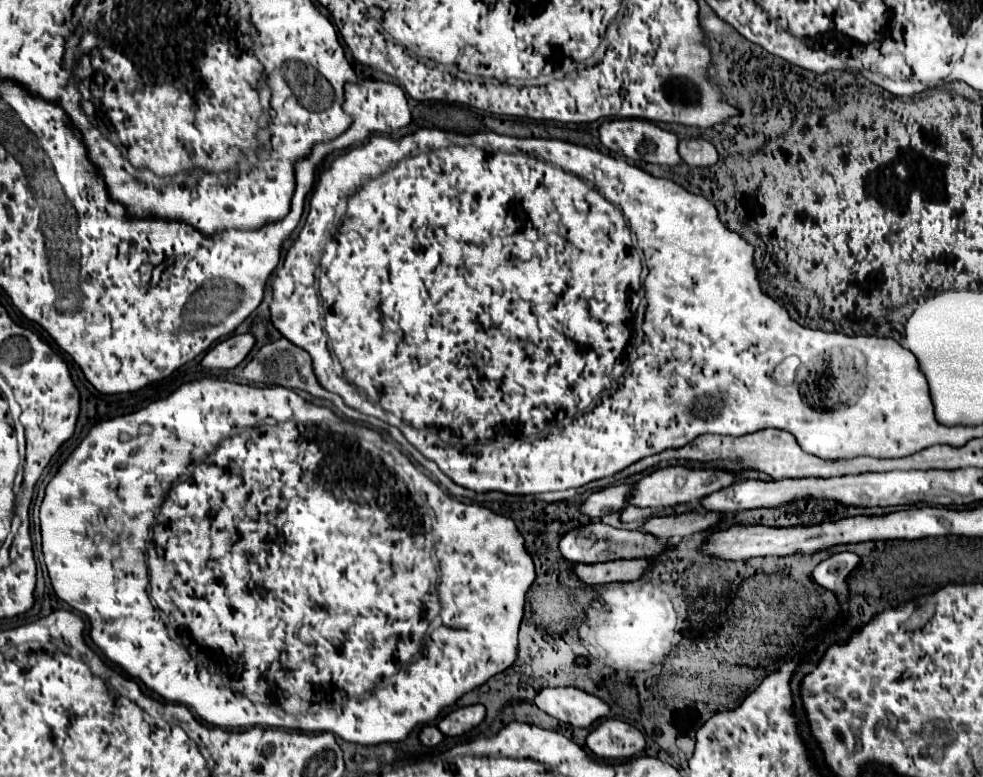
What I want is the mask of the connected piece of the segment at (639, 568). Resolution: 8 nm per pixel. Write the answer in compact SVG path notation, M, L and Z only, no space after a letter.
M636 558L636 560L616 560L602 564L574 564L572 572L578 576L580 582L594 586L594 584L638 580L648 566L650 566L648 560Z

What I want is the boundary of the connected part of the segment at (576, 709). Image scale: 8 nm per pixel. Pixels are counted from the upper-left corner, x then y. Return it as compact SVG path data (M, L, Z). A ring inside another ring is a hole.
M572 686L542 688L534 702L552 718L578 728L588 728L598 718L606 718L610 712L610 708L600 698Z

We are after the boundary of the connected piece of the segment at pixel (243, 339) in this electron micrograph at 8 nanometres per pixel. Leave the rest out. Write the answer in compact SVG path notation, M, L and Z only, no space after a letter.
M236 334L222 342L218 342L208 354L202 358L200 366L206 370L232 370L236 368L252 350L254 336L252 334Z

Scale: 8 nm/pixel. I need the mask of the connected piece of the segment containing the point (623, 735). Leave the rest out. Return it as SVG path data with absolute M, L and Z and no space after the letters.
M614 718L600 722L586 738L586 746L596 756L608 758L608 760L632 758L644 750L644 744L646 740L640 730Z

